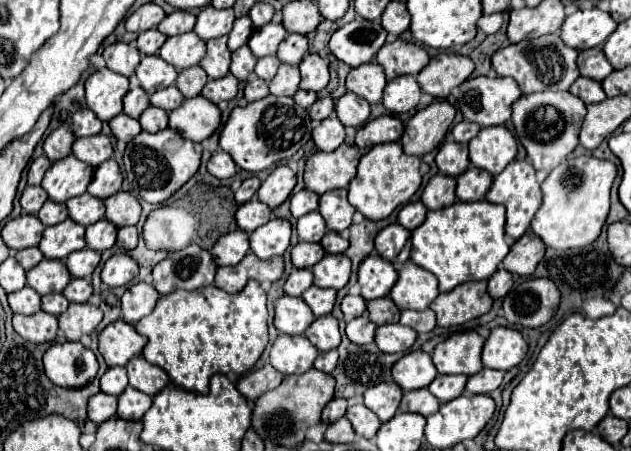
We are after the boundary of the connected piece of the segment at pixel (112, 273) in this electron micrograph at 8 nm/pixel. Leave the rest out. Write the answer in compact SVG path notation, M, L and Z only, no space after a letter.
M128 253L112 255L102 267L102 281L108 287L122 287L134 281L138 275L138 263Z

